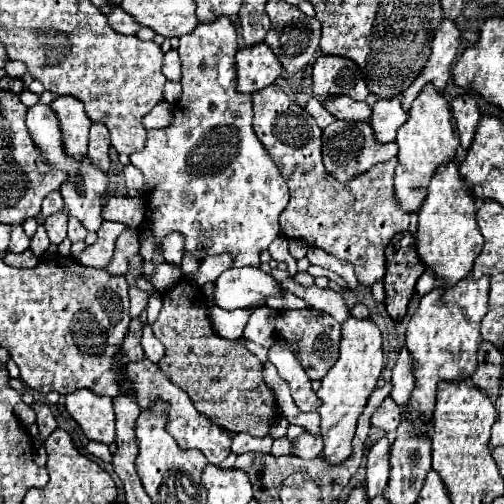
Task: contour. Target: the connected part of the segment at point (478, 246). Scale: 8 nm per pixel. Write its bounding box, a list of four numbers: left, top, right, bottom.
[416,159,484,285]

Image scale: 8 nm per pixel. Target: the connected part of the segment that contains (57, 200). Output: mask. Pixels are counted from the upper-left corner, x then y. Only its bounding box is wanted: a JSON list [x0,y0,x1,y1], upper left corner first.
[42,191,64,217]

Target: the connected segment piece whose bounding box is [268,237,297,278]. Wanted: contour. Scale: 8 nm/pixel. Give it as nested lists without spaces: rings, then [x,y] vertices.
[[[278,237],[270,244],[268,251],[272,259],[288,263],[287,272],[290,278],[294,278],[297,273],[297,260],[290,255],[288,242]]]

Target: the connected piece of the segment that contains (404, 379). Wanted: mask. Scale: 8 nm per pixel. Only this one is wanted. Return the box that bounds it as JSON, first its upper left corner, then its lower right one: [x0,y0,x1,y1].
[390,347,416,409]

